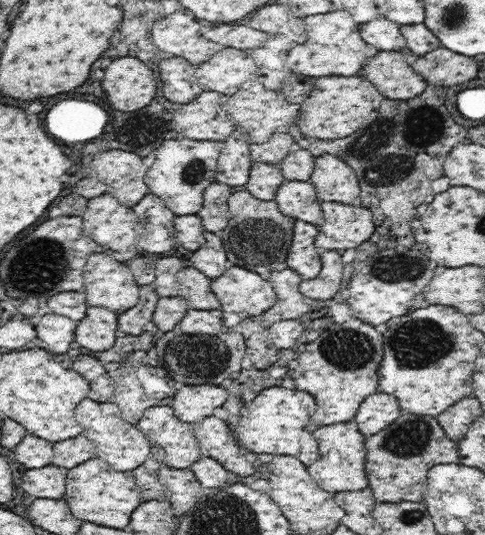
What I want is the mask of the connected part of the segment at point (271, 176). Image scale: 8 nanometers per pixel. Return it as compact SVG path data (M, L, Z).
M253 162L245 189L260 201L272 201L286 180L283 176L277 164Z

